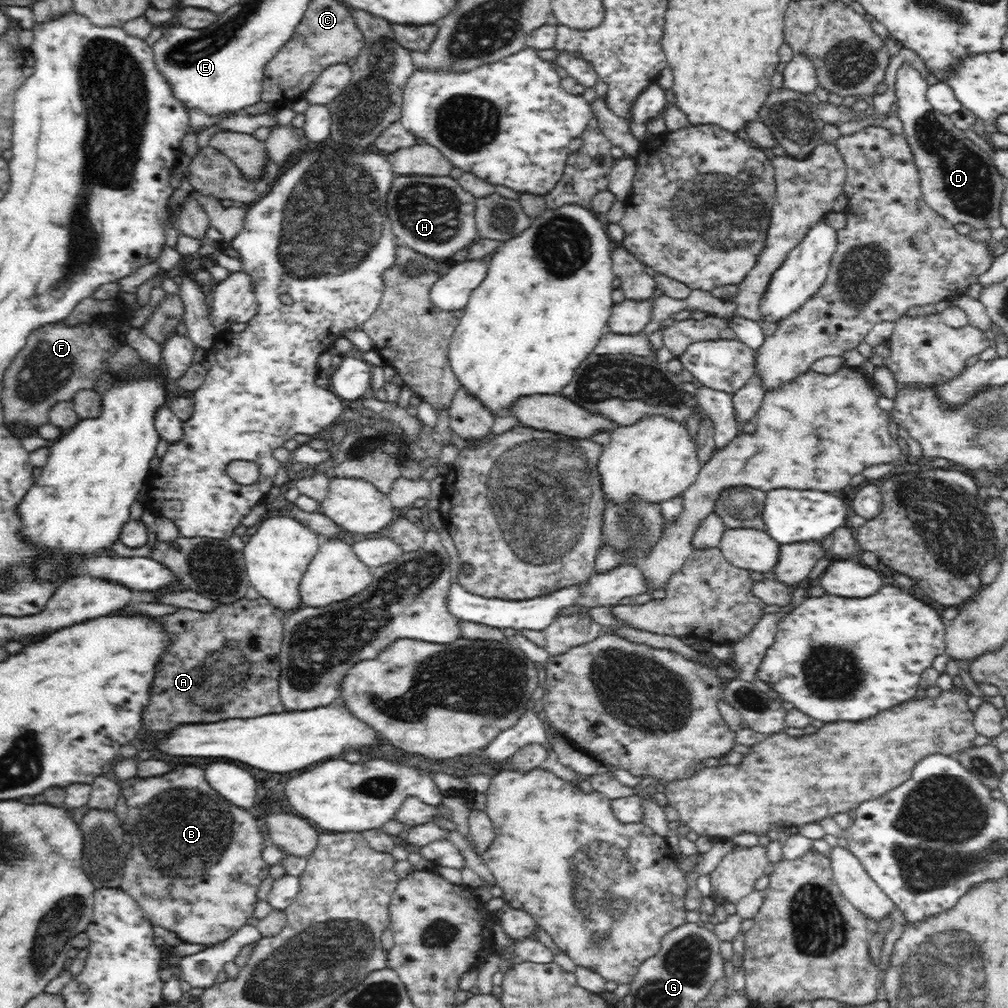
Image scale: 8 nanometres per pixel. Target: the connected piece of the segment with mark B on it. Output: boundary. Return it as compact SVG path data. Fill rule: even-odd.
M186 766L182 770L172 770L163 776L154 776L154 778L140 778L138 776L119 782L121 792L126 798L126 819L129 824L128 832L131 837L131 847L129 852L125 852L125 864L123 866L123 877L120 888L127 892L141 909L145 912L148 921L153 926L160 926L166 931L176 933L178 938L186 943L215 945L218 942L230 938L232 934L248 925L252 918L252 909L258 902L256 892L260 882L268 875L269 865L262 862L262 836L258 830L258 819L253 811L243 809L233 805L223 796L220 796L215 790L212 790L210 784L204 778L204 770L196 766Z

